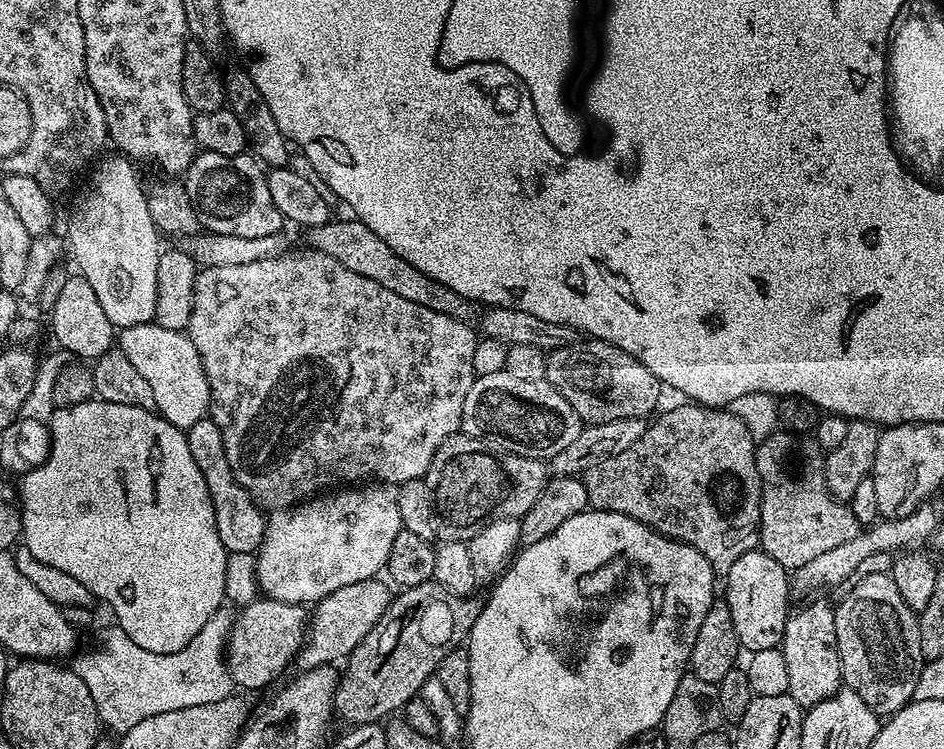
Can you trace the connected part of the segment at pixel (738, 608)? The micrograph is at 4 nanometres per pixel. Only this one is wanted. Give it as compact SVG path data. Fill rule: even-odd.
M753 550L742 554L742 558L738 558L738 562L734 562L734 566L730 566L730 570L726 573L726 580L728 580L728 585L724 588L722 600L728 605L730 618L734 618L734 630L736 637L740 639L741 649L745 653L751 654L758 650L779 648L784 640L786 622L790 615L790 607L788 608L788 596L790 597L789 569L774 562L774 558L770 558L770 554L766 554L762 550Z

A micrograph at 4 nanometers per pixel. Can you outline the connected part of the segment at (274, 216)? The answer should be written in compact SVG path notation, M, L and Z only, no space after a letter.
M201 151L192 159L182 180L196 217L209 233L234 238L266 238L285 227L284 215L270 198L265 169L251 155L227 156Z

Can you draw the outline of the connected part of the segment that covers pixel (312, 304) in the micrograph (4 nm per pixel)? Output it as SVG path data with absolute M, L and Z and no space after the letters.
M315 250L308 252L289 251L287 254L262 258L256 262L242 262L241 264L227 264L226 266L204 266L196 273L194 282L194 310L190 314L190 322L187 326L187 334L190 342L194 342L194 350L202 358L202 370L206 370L206 382L212 391L212 406L210 418L222 430L222 446L226 446L226 459L230 461L230 470L234 470L234 478L242 482L242 486L256 499L257 504L265 510L275 510L277 508L290 508L294 504L301 503L325 490L335 489L337 486L352 486L357 482L379 482L399 486L427 477L428 467L444 440L460 432L462 422L462 402L466 402L466 393L470 391L472 381L476 379L476 371L472 362L474 360L474 346L478 339L468 329L469 325L463 320L455 320L446 314L438 314L438 310L426 310L426 306L418 306L418 302L406 302L402 294L394 294L394 290L386 290L386 286L378 286L378 282L370 282L370 278L362 278L362 274L354 274L354 270L346 270L342 262L330 258L330 254L322 254Z

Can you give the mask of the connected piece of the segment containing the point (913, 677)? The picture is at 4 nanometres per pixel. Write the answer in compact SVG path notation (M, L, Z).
M870 573L862 578L853 589L843 593L841 604L835 605L836 609L836 637L838 638L838 658L842 666L842 684L843 687L854 690L854 694L858 694L858 698L862 698L862 702L866 702L866 706L870 706L870 710L874 710L877 716L887 718L895 714L898 710L902 710L907 704L911 704L915 694L915 687L919 680L920 671L923 670L926 663L922 654L922 638L920 637L920 622L917 613L910 610L910 606L906 606L906 602L902 602L902 594L898 594L898 586L894 586L891 575L889 573Z

